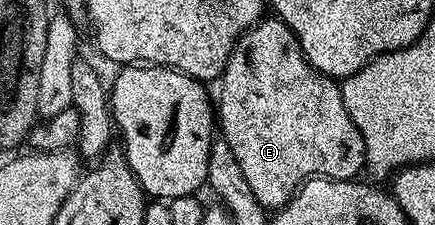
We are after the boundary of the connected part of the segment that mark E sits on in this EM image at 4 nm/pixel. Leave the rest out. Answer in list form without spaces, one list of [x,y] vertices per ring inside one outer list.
[[[270,16],[270,19],[268,18],[259,21],[258,25],[250,27],[239,38],[233,52],[230,53],[226,71],[222,73],[220,79],[222,91],[219,92],[218,98],[216,94],[216,118],[220,123],[221,137],[228,144],[228,148],[232,148],[232,156],[236,156],[236,164],[240,164],[240,172],[244,172],[244,180],[248,180],[248,188],[254,190],[255,198],[263,207],[281,208],[294,197],[298,187],[307,178],[317,175],[319,172],[346,172],[342,170],[358,169],[361,171],[366,164],[366,149],[352,116],[348,116],[348,108],[344,108],[341,85],[335,79],[326,77],[318,70],[313,70],[308,64],[308,60],[302,55],[302,49],[298,41],[294,39],[294,33],[284,23],[279,22],[277,17]]]

